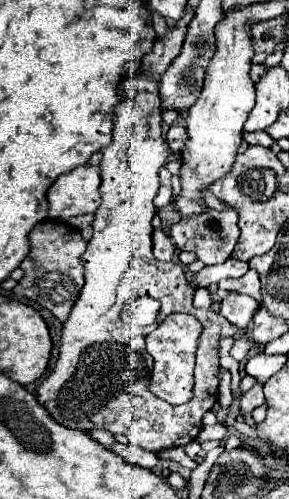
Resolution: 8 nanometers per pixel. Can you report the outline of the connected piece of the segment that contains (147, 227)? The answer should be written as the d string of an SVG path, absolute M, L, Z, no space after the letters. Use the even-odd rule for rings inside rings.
M132 68L120 84L122 102L114 106L114 138L104 148L100 162L102 204L92 224L94 236L82 256L86 284L64 322L56 368L38 386L36 396L52 418L66 428L82 432L102 428L128 436L130 444L138 448L160 452L192 442L202 430L202 416L218 402L220 338L234 336L238 328L222 314L194 308L194 286L188 282L184 268L174 262L160 262L152 254L154 198L160 186L158 172L170 156L162 138L162 98L158 82L146 76L142 68ZM140 296L160 300L156 325L172 313L184 312L196 316L204 326L194 370L194 398L186 404L170 406L148 390L154 360L144 348L144 338L153 328L126 326L120 320L122 306Z

